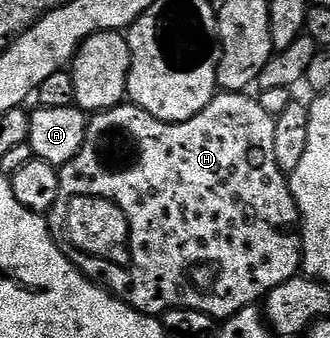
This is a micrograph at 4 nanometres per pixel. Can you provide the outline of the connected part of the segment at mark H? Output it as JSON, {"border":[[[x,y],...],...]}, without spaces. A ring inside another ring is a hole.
{"border":[[[218,92],[191,120],[186,122],[160,122],[145,109],[132,102],[124,103],[113,109],[96,111],[90,118],[84,136],[83,148],[65,166],[58,169],[60,176],[59,196],[47,215],[49,230],[55,244],[71,260],[90,282],[104,286],[110,294],[123,299],[131,308],[141,314],[164,315],[167,310],[198,310],[215,320],[224,320],[235,316],[243,308],[257,306],[271,292],[287,280],[298,277],[302,269],[301,260],[301,213],[293,199],[289,179],[275,164],[275,117],[261,107],[256,97],[249,92]],[[85,198],[102,198],[105,202],[117,206],[117,210],[97,210],[90,218],[77,214],[69,218],[76,210],[85,206]]]}

